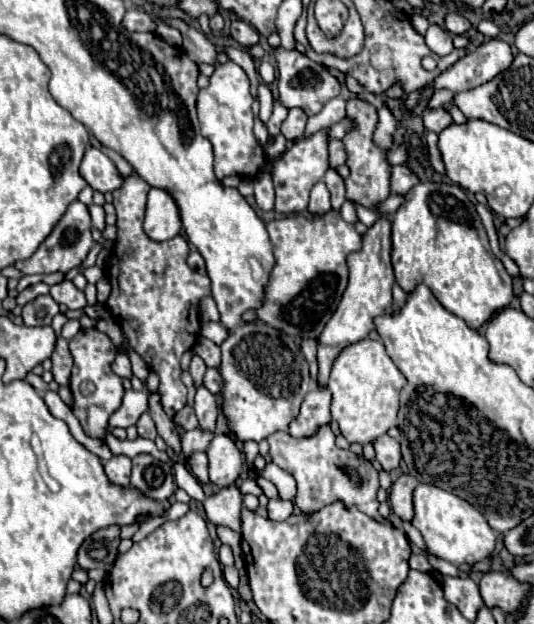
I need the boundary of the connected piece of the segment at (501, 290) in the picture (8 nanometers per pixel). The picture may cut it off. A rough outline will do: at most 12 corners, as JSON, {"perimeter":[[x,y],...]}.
{"perimeter":[[420,182],[392,220],[406,294],[478,330],[514,298],[474,202]]}

